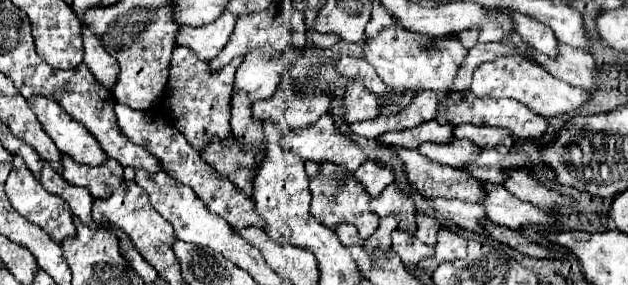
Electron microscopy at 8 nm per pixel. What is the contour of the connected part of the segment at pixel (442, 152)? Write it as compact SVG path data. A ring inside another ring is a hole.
M451 140L447 144L421 144L419 154L427 156L431 162L437 164L447 164L453 168L461 168L465 166L471 158L475 158L475 154L479 154L479 148L475 148L475 144L467 142L467 140Z

